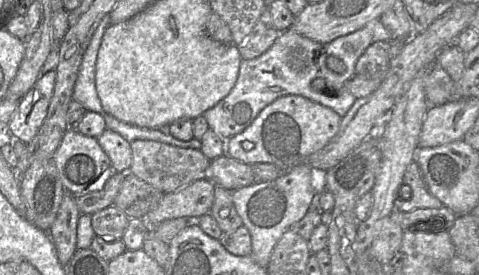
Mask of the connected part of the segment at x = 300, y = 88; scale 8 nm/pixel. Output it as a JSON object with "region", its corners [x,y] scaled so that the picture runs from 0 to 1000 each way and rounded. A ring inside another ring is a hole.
{"region":[[[781,69],[752,109],[708,135],[689,156],[658,153],[603,102],[587,116],[572,160],[545,204],[524,218],[505,215],[486,324],[422,422],[430,433],[436,465],[470,509],[503,484],[555,385],[597,345],[637,353],[697,400],[710,425],[718,425],[743,364],[720,324],[720,302],[743,269],[741,244],[752,204],[785,153],[827,153],[793,69]],[[689,204],[716,222],[718,265],[699,265],[683,244],[683,218]],[[683,320],[701,338],[714,338],[718,349],[693,349],[689,335],[681,335]]]}

